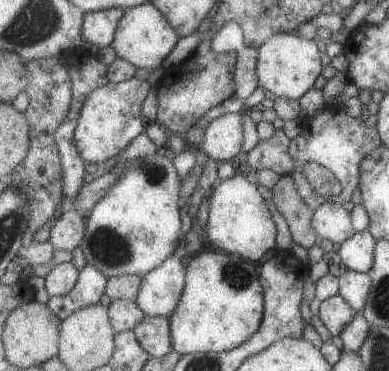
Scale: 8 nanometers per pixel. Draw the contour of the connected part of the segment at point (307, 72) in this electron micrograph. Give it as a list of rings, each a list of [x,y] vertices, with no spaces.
[[[274,34],[264,45],[258,48],[256,73],[259,85],[276,96],[299,100],[310,89],[321,74],[322,62],[318,43],[298,35]]]

